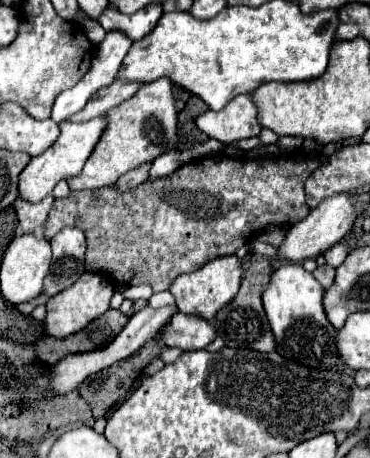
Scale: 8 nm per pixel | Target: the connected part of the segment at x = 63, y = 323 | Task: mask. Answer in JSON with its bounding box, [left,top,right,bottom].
[44,273,114,337]

